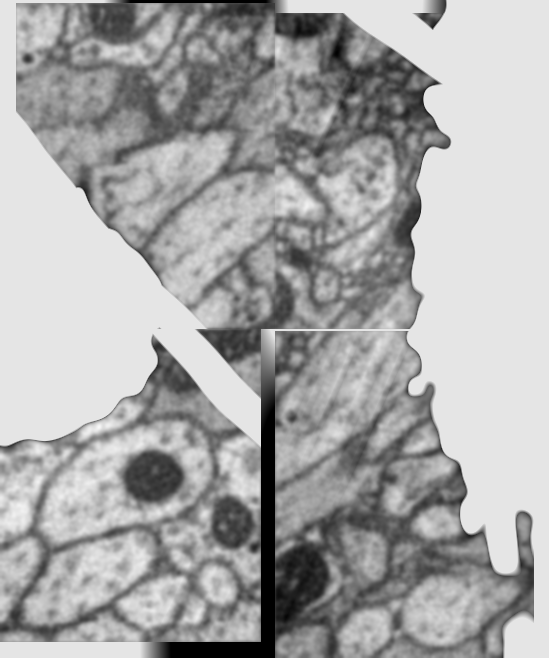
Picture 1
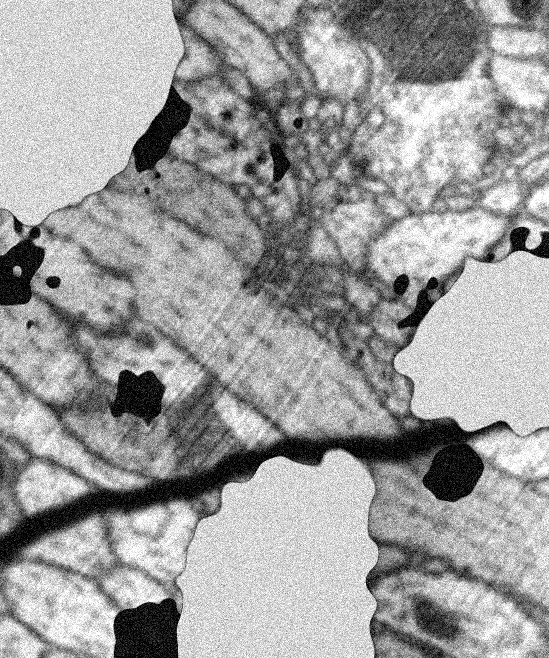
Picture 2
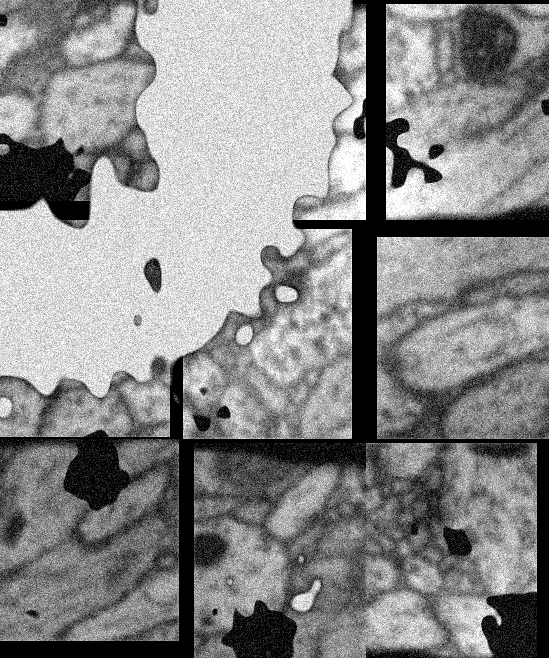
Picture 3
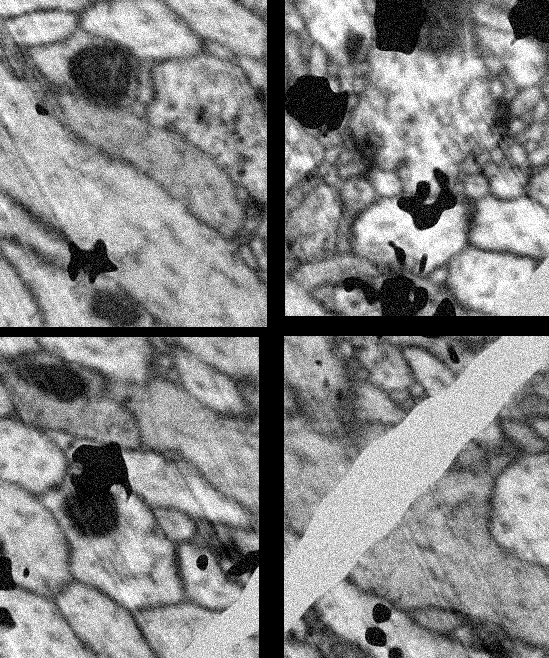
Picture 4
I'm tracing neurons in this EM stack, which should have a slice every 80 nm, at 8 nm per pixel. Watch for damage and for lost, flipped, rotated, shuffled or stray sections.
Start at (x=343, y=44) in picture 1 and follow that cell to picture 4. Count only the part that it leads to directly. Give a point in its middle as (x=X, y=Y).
(x=335, y=13)

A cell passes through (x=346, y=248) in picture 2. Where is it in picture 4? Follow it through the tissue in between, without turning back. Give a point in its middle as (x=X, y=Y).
(x=359, y=194)

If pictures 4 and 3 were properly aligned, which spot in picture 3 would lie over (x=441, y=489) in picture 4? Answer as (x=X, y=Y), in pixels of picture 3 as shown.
(x=349, y=567)

